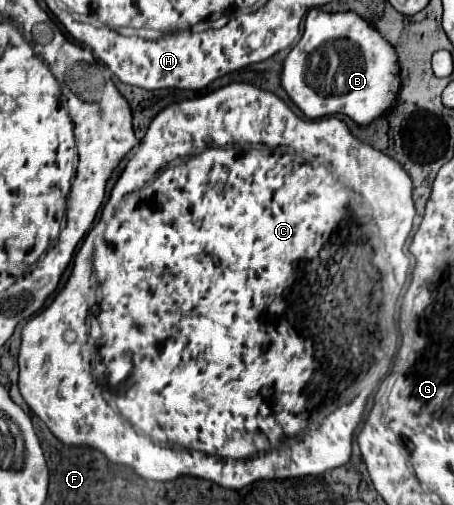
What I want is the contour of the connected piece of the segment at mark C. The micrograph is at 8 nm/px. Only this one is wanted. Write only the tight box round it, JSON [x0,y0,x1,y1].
[18,82,414,488]

